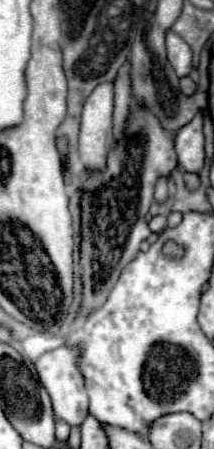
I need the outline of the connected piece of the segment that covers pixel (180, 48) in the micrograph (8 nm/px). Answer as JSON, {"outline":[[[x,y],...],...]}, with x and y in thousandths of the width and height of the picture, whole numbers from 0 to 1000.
{"outline":[[[813,69],[776,73],[776,109],[785,109],[785,136],[813,149],[832,171],[869,171],[897,158],[897,109],[888,100],[822,78]]]}

